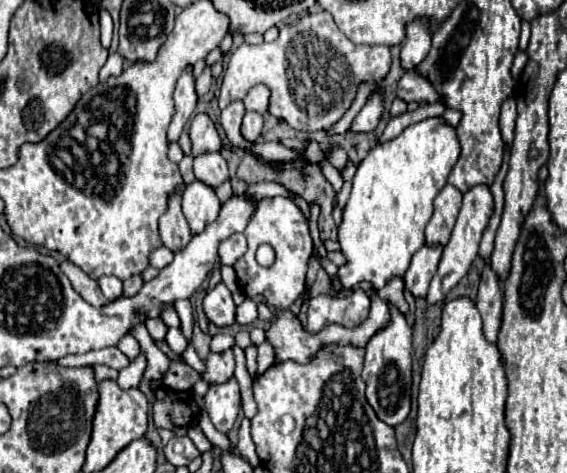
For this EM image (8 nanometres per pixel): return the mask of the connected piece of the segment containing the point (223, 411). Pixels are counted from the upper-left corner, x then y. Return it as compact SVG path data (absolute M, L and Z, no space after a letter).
M231 378L225 384L211 386L209 392L205 394L205 408L209 412L209 418L213 426L223 434L227 434L233 428L239 404L241 404L241 394L235 378Z

